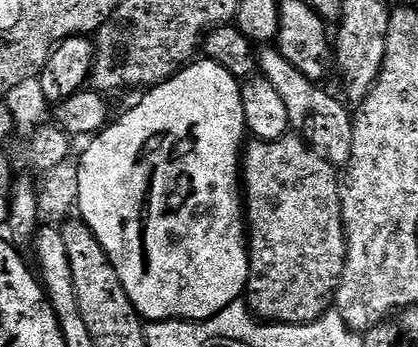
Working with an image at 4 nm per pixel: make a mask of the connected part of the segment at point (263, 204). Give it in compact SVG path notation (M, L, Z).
M292 133L281 139L247 144L242 155L242 202L246 208L249 261L246 302L261 320L313 323L329 310L348 256L344 214L340 208L342 183L336 180L336 171L324 156Z

